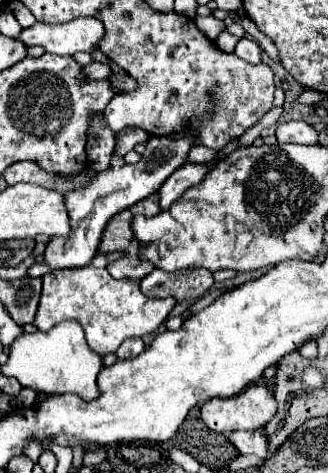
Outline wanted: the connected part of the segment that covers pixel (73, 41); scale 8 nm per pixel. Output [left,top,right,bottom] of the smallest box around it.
[17,18,105,56]

